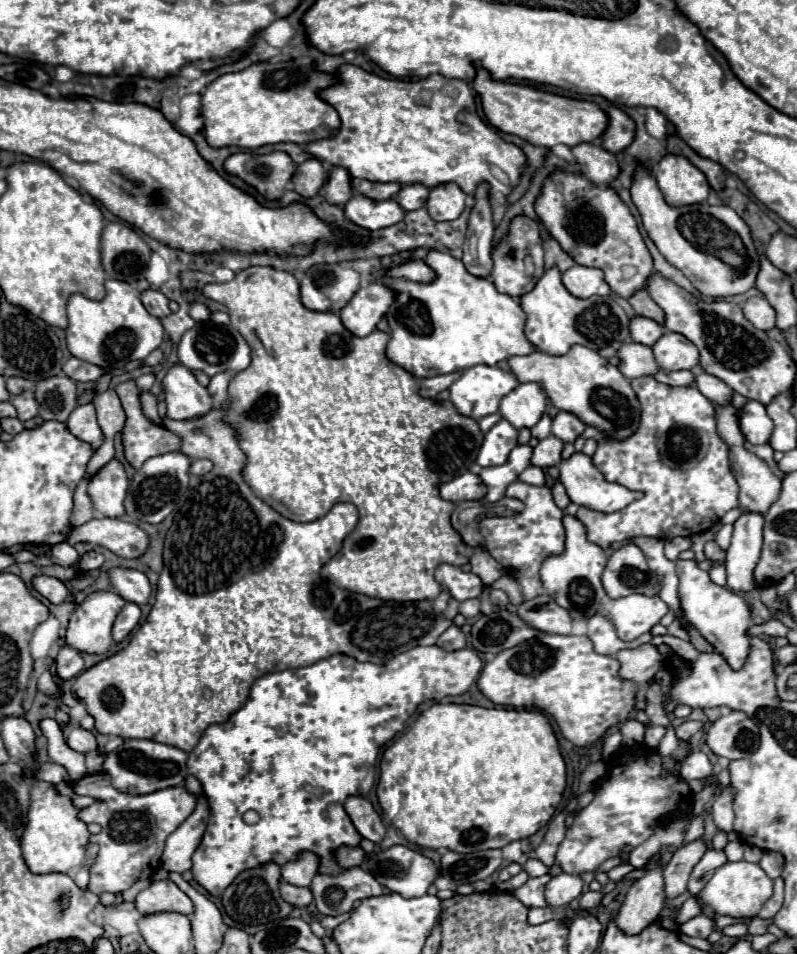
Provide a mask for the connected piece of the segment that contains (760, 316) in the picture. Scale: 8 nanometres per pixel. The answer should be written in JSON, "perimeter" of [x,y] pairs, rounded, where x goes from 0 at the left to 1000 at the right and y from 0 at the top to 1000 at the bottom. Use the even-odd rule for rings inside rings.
{"perimeter":[[[957,310],[940,312],[932,319],[932,329],[952,346],[962,348],[962,346],[972,344],[972,325],[970,325],[970,321]]]}

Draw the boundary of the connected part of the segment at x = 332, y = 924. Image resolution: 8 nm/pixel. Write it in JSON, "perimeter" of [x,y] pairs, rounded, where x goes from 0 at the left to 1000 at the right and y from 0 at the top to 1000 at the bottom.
{"perimeter":[[[428,958],[428,960],[405,960],[400,966],[405,969],[405,973],[408,973],[408,977],[410,977],[410,981],[415,981],[418,979],[418,975],[430,966],[435,962],[435,958]]]}

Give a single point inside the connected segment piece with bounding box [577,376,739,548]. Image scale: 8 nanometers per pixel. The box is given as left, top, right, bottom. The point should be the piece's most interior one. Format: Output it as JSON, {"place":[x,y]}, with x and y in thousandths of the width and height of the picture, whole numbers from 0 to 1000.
{"place":[856,519]}

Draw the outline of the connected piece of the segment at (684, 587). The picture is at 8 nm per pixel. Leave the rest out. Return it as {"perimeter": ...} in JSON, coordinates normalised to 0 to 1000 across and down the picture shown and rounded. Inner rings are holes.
{"perimeter":[[[849,587],[847,591],[852,604],[852,629],[862,652],[875,658],[880,667],[895,675],[915,696],[920,696],[920,700],[930,700],[930,696],[935,696],[935,683],[940,683],[940,667],[935,662],[942,656],[942,639],[937,629],[912,614],[895,612],[890,602],[882,600],[872,587]]]}

